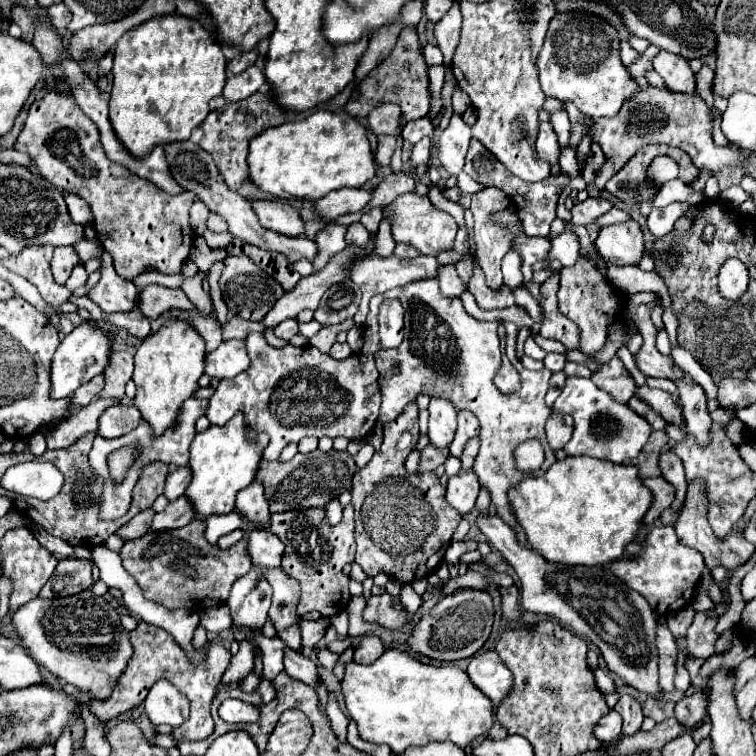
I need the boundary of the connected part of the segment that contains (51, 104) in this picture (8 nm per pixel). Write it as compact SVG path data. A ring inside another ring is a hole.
M39 87L25 127L13 147L27 153L33 167L53 185L89 203L95 215L93 225L97 241L111 253L113 265L121 277L133 279L147 265L169 275L179 273L195 239L195 231L189 225L189 207L197 195L191 191L169 195L125 167L113 165L99 143L99 129L75 105L73 97Z

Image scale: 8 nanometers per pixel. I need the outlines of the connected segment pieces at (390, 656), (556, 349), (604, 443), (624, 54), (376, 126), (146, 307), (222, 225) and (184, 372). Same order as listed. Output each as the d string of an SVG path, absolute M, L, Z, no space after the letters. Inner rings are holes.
M399 649L385 651L373 665L347 663L341 691L345 695L347 713L357 721L359 735L371 743L389 745L395 755L405 753L407 747L427 745L429 741L453 741L457 747L465 749L473 739L485 737L493 727L493 703L469 681L465 671L455 665L425 665Z
M540 333L534 334L535 342L543 348L547 353L560 353L565 355L566 348L563 344L555 339L544 338Z
M567 377L563 393L557 397L553 411L567 413L575 421L575 431L571 441L565 445L565 453L569 457L597 457L611 463L623 463L639 455L643 445L651 435L651 425L631 411L627 405L613 401L609 393L595 387L591 379L583 377Z
M623 41L623 43L621 43L621 59L623 59L625 65L635 63L635 59L639 59L639 57L641 57L641 53L635 51L635 49L629 45L629 41Z
M377 105L377 109L369 113L367 121L375 135L381 135L381 133L395 135L399 131L399 115L401 115L401 109L397 109L397 105Z
M147 285L139 291L137 297L137 311L141 311L145 317L155 319L167 309L193 309L191 301L181 289L167 289L163 285Z
M211 213L209 219L207 219L207 227L209 227L211 231L215 231L215 233L225 233L225 231L227 231L227 221L225 221L221 215Z
M167 321L157 333L143 339L135 353L133 381L137 385L137 395L133 403L141 411L143 419L151 423L157 435L175 425L175 417L183 401L197 391L197 381L205 367L203 361L205 341L191 325L185 325L185 321Z

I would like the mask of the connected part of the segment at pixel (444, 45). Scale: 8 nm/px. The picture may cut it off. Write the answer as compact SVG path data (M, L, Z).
M453 3L453 7L435 25L435 39L439 49L443 51L447 65L451 63L453 51L459 43L459 31L461 31L461 11L459 11L459 3Z

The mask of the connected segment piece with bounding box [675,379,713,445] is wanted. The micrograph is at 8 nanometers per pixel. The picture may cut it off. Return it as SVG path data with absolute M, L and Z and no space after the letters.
M685 379L675 381L677 383L677 393L681 397L683 405L683 415L685 415L685 429L689 435L695 437L699 445L709 445L709 429L713 425L713 419L707 411L707 397L699 385L689 387Z

